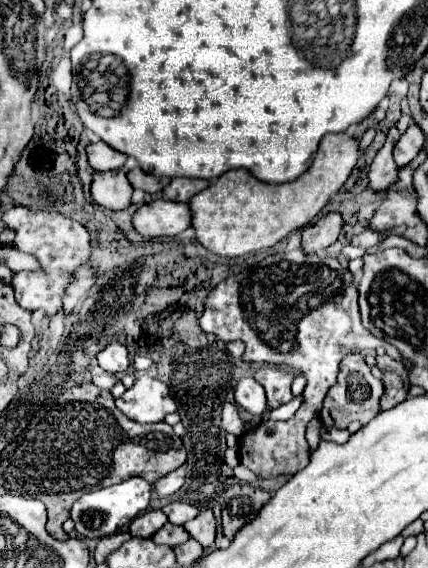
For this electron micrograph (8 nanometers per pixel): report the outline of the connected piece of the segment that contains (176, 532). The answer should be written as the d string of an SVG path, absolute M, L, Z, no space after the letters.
M167 522L157 534L153 534L153 542L155 544L167 544L167 546L179 546L179 544L183 544L185 540L189 538L189 534L183 530L183 526L175 526L175 524L171 524L171 522Z

